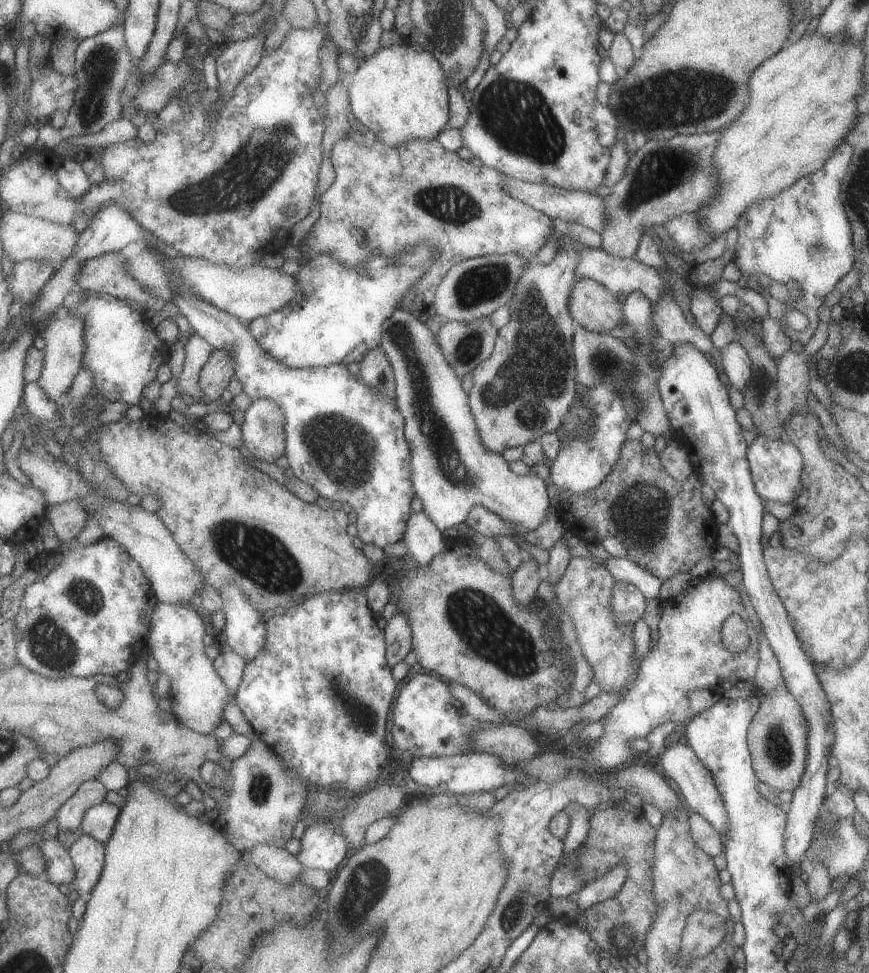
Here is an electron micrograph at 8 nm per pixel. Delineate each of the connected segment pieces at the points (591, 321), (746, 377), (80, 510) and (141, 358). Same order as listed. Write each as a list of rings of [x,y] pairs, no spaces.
[[[581,279],[576,282],[574,292],[571,293],[570,311],[577,325],[583,325],[594,333],[609,332],[615,326],[626,324],[622,303],[610,290],[591,279]]]
[[[736,341],[719,349],[723,379],[728,386],[733,386],[739,392],[751,382],[751,361],[746,350]]]
[[[70,500],[48,508],[47,520],[52,522],[57,536],[63,544],[75,540],[88,521],[88,512],[81,501]]]
[[[84,291],[86,295],[79,296],[78,301],[69,308],[71,315],[80,317],[85,323],[84,341],[87,352],[82,358],[83,369],[92,371],[95,388],[103,400],[126,402],[129,406],[138,405],[143,398],[145,386],[157,380],[159,367],[168,360],[169,345],[160,339],[156,327],[140,313],[141,310],[133,310],[127,301],[107,293]]]

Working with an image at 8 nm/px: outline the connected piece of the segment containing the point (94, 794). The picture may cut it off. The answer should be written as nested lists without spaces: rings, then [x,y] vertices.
[[[97,779],[85,781],[81,788],[61,807],[57,813],[59,830],[77,830],[82,826],[86,812],[105,802],[107,788]]]

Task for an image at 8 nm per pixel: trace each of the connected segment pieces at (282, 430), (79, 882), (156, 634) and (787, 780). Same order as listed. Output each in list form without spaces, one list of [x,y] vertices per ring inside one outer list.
[[[261,397],[244,414],[243,444],[261,461],[274,462],[285,454],[286,412],[275,399]]]
[[[82,834],[70,847],[76,864],[76,877],[71,889],[81,897],[89,898],[106,870],[106,844]]]
[[[159,602],[158,609],[154,612],[154,620],[152,621],[151,634],[149,638],[149,646],[153,658],[157,660],[159,672],[166,672],[172,678],[171,710],[175,717],[185,726],[192,728],[201,734],[211,735],[217,730],[217,726],[223,722],[223,712],[227,708],[227,704],[236,704],[238,691],[234,694],[229,692],[229,688],[225,686],[223,678],[217,675],[217,670],[213,668],[212,655],[207,651],[209,648],[205,646],[203,638],[207,634],[205,622],[201,620],[201,616],[197,614],[197,608],[193,605],[183,603],[169,604]]]
[[[782,686],[767,695],[759,694],[760,704],[747,729],[746,743],[751,766],[759,783],[766,784],[785,798],[797,786],[806,761],[806,722],[791,693]]]

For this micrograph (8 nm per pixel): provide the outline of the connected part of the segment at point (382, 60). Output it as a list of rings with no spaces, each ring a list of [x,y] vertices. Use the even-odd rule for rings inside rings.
[[[404,40],[402,45],[383,47],[376,55],[359,63],[355,74],[346,78],[348,83],[349,111],[370,130],[370,136],[379,144],[396,147],[409,141],[433,141],[449,124],[449,86],[442,62],[430,50],[415,50]]]

